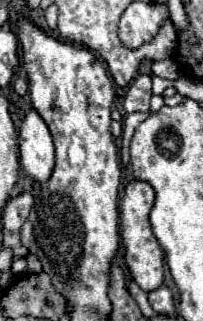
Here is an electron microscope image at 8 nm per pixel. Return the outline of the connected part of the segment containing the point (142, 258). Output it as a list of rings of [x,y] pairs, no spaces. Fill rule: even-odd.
[[[129,181],[123,195],[121,195],[121,205],[119,205],[119,233],[125,245],[125,263],[135,279],[135,283],[143,289],[143,291],[153,291],[155,287],[159,287],[163,283],[163,259],[165,259],[165,251],[159,245],[159,241],[155,239],[151,225],[149,225],[149,213],[151,207],[155,203],[155,191],[149,183],[145,181]]]

